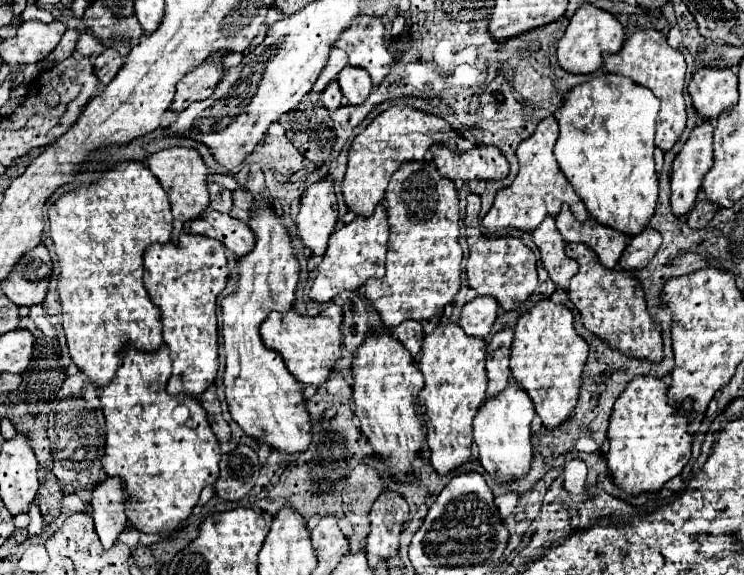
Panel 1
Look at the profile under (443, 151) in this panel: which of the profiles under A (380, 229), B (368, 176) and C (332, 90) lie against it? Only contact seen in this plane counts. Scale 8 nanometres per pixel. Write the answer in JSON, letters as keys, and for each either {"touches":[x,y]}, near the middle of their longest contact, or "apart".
{"A":"apart","B":{"touches":[438,143]},"C":"apart"}

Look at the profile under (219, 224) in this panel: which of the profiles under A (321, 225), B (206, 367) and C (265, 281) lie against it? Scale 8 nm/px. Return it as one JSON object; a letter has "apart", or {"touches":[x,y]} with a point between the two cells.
{"A":"apart","B":{"touches":[206,236]},"C":{"touches":[254,240]}}

